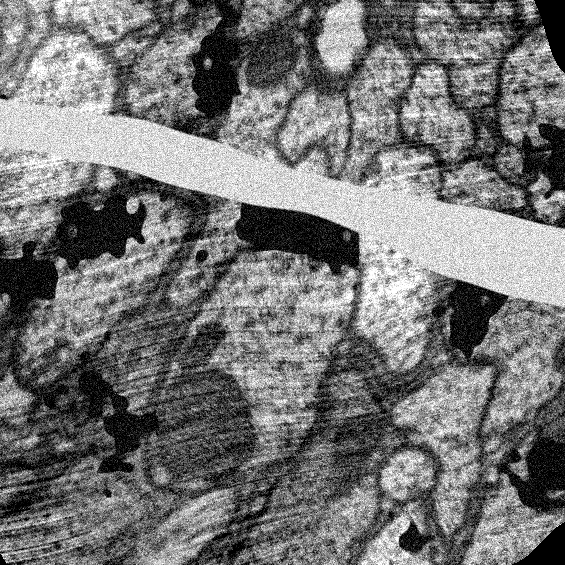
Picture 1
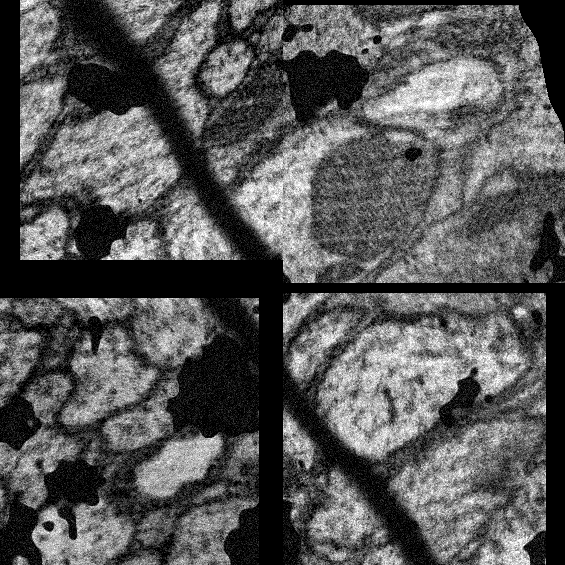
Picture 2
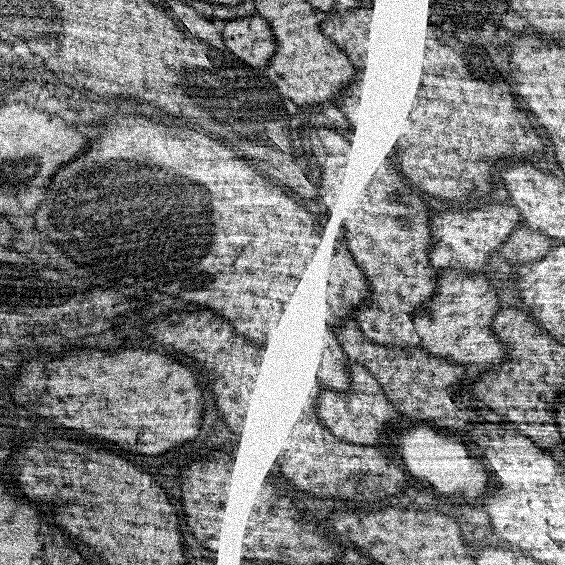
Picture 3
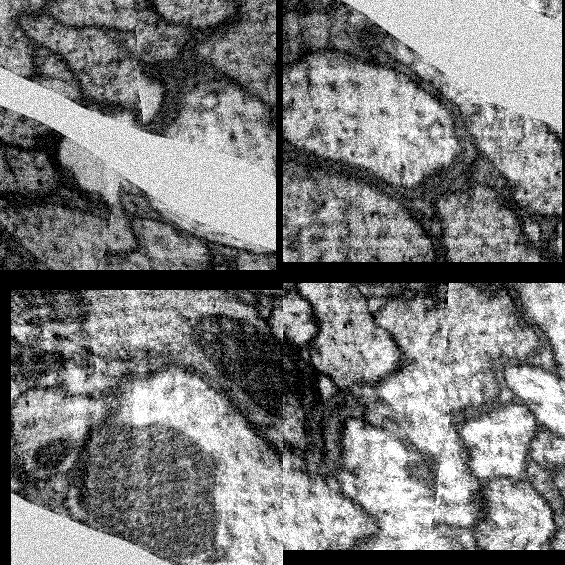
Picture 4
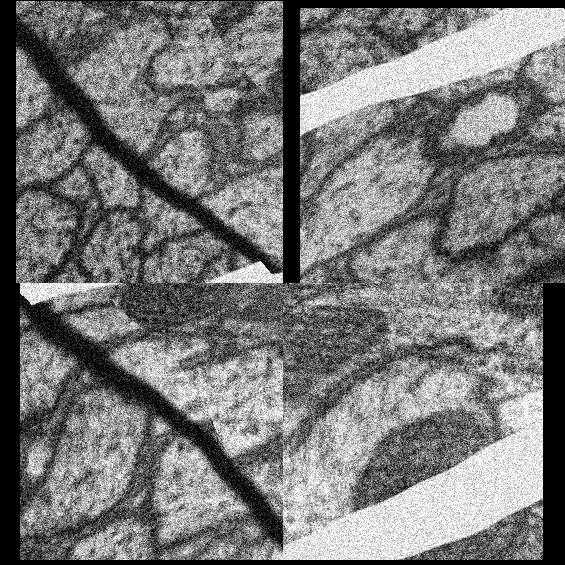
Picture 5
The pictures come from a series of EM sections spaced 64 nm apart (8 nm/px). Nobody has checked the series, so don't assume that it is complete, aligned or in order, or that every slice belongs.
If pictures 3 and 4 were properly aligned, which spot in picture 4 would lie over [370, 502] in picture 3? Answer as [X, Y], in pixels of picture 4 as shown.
[36, 203]

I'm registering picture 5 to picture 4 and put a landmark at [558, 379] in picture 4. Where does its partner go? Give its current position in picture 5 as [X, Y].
[44, 122]

